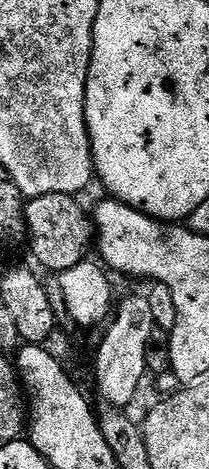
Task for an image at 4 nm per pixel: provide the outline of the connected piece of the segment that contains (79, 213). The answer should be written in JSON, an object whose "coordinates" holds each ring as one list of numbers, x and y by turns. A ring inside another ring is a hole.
{"coordinates":[[47,194,29,200,25,206,25,224,36,260,53,274,69,270,88,257,95,240,95,226,74,196]]}

